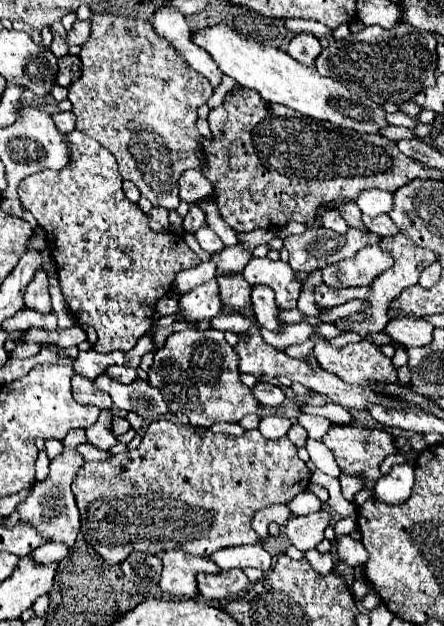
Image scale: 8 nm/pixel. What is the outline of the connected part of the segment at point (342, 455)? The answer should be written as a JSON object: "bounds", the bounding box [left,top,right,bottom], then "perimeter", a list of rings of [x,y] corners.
{"bounds":[322,425,398,505],"perimeter":[[[332,425],[328,429],[328,433],[322,437],[322,443],[332,449],[338,467],[344,471],[344,475],[340,477],[342,483],[342,493],[344,497],[354,505],[354,495],[364,487],[362,481],[356,477],[360,473],[366,475],[366,485],[374,487],[374,483],[380,477],[380,463],[384,461],[384,457],[394,455],[398,449],[394,447],[394,437],[390,433],[386,433],[384,429],[362,429],[362,427],[348,427],[348,425]]]}

